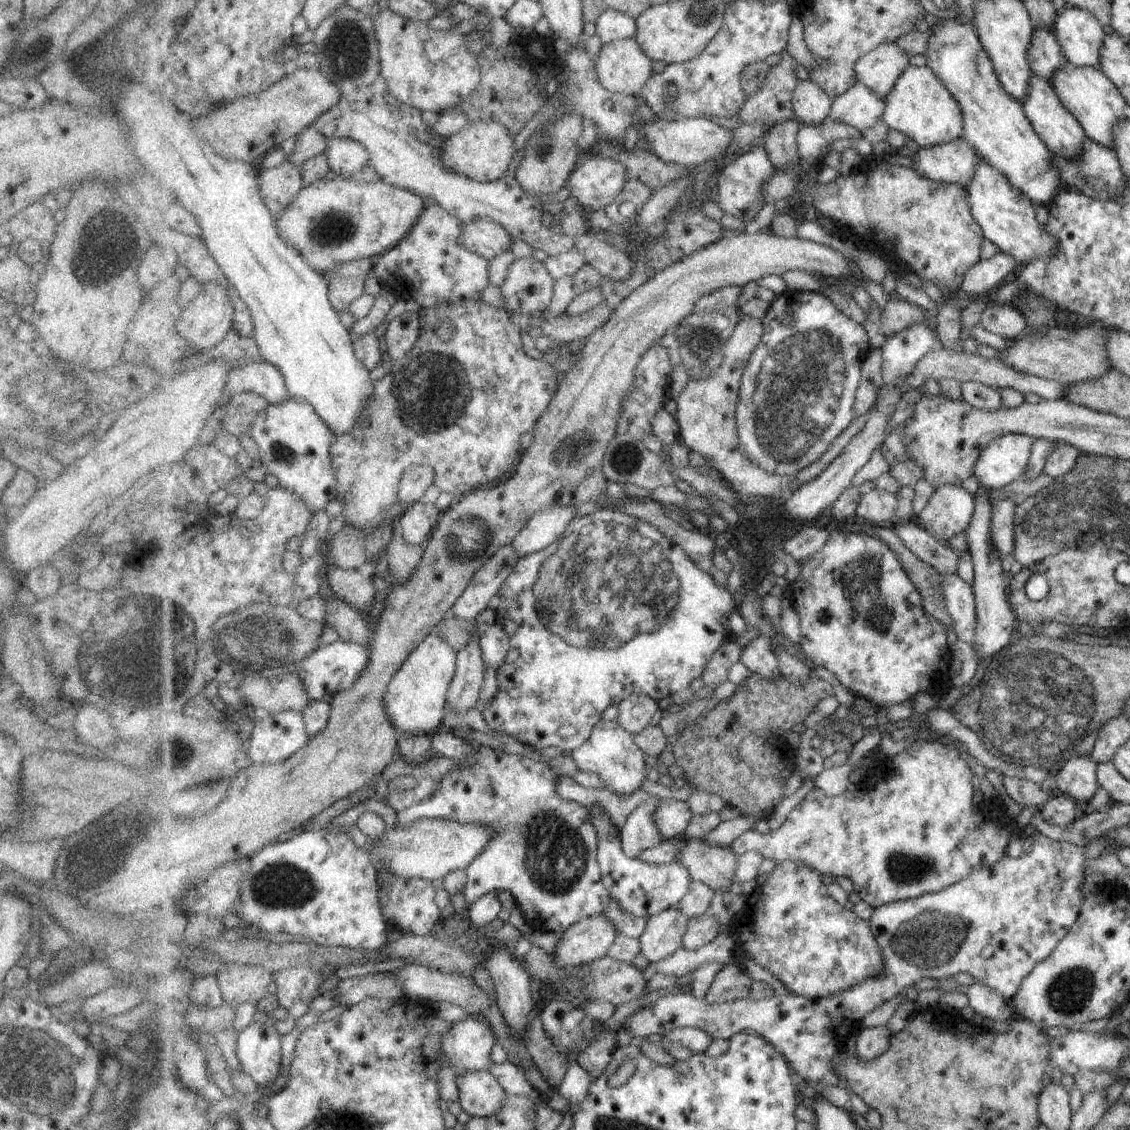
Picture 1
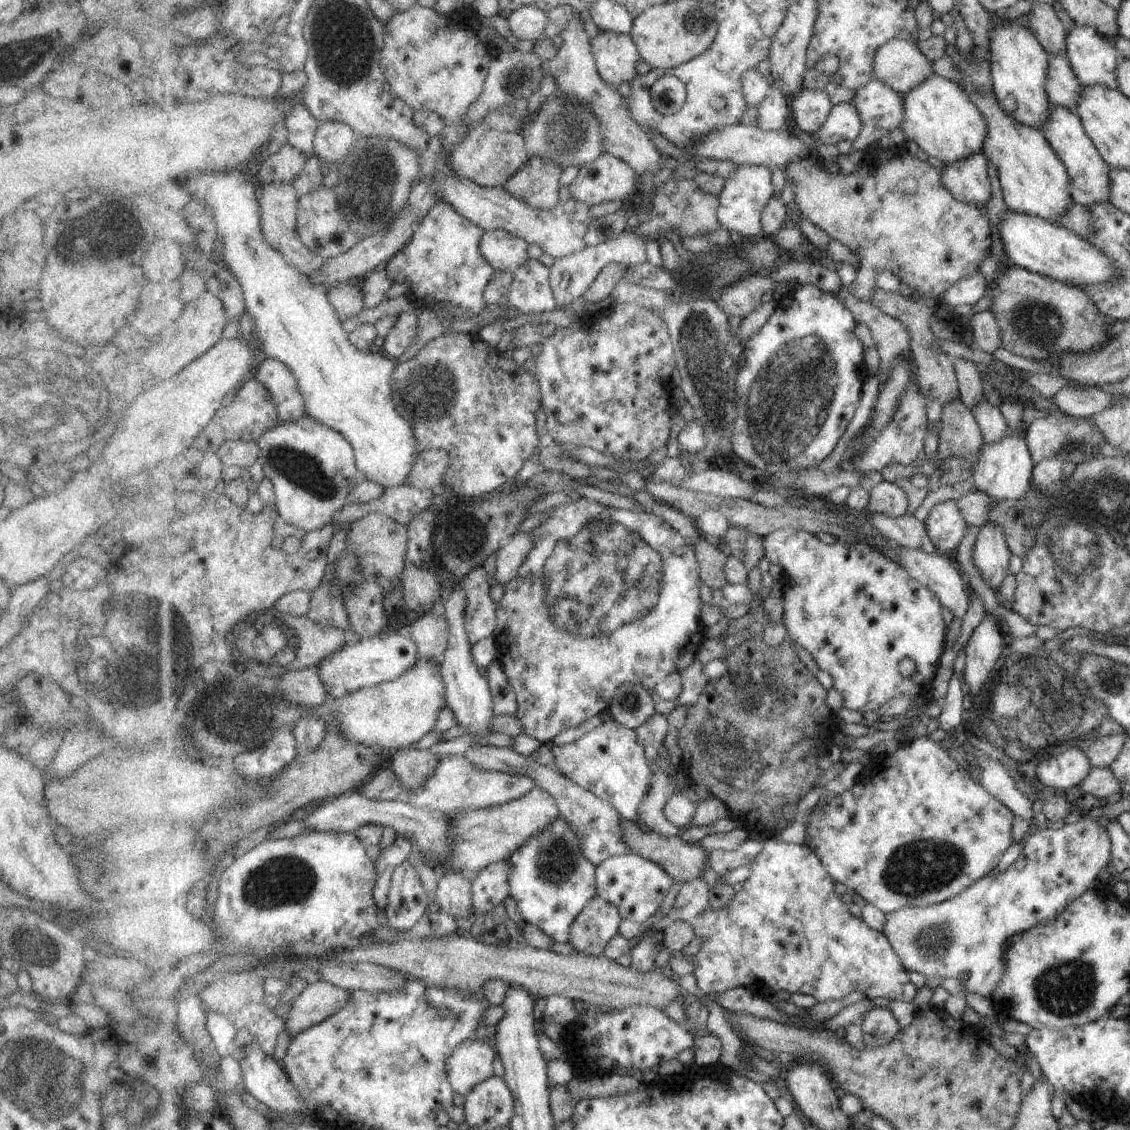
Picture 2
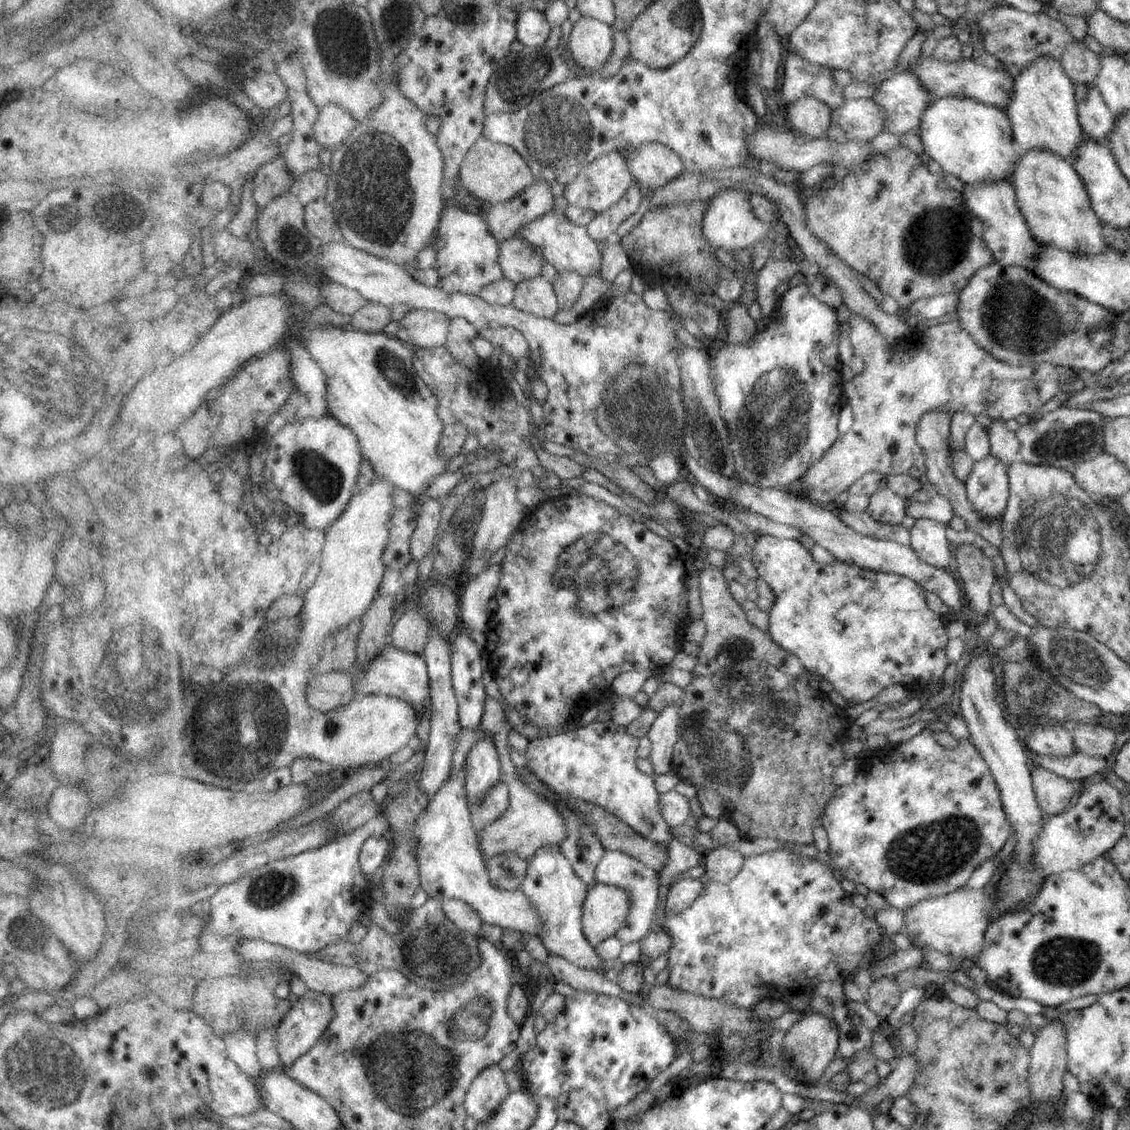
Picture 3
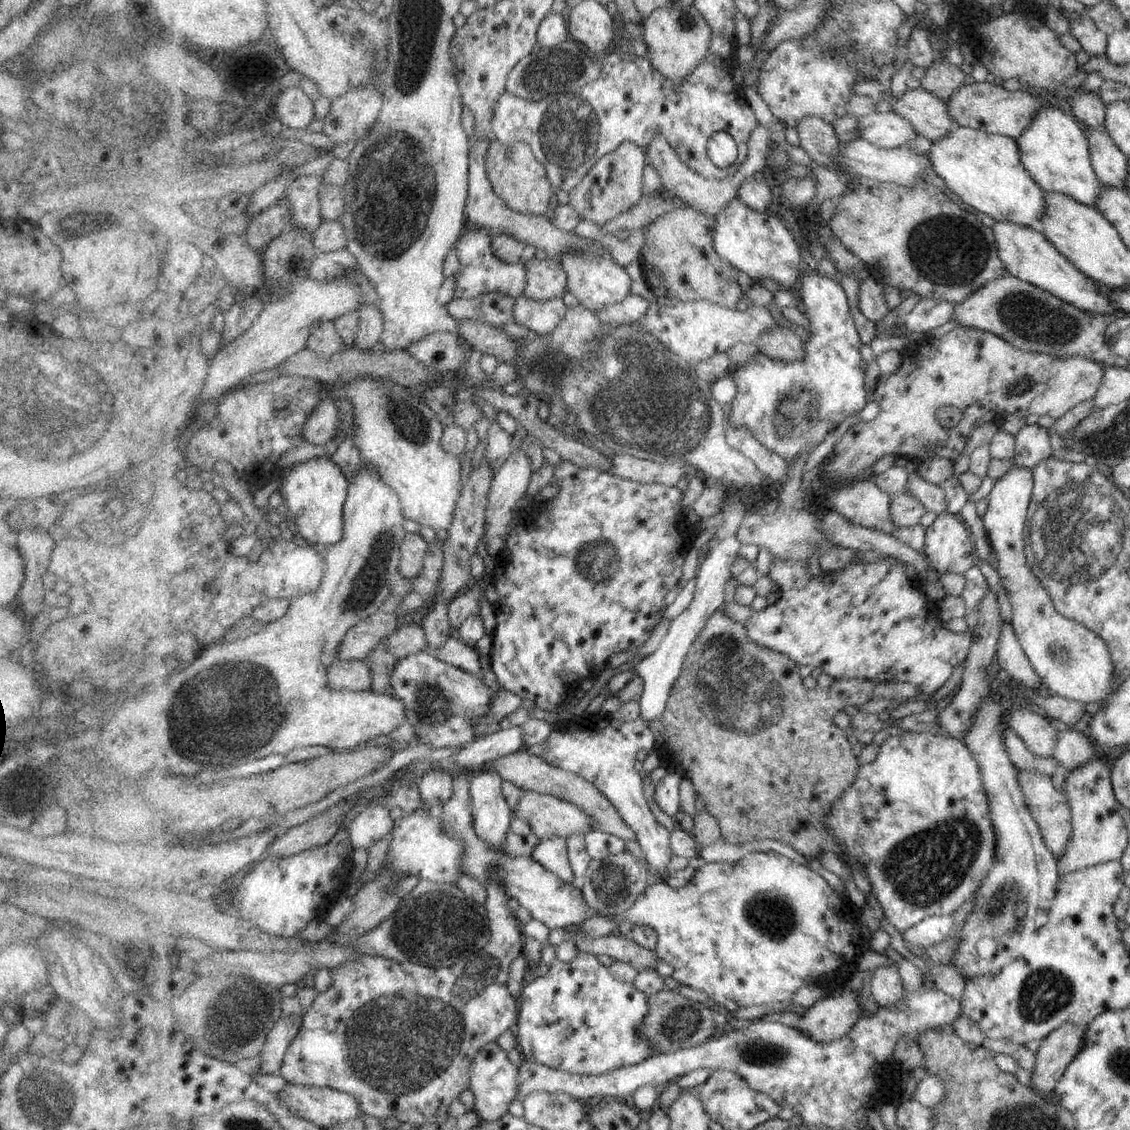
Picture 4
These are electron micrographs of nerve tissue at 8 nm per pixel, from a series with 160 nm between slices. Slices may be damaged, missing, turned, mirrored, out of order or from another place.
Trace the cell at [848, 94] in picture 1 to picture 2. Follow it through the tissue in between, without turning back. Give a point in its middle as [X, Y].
[885, 108]

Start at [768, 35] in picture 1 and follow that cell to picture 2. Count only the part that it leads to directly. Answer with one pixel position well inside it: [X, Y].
[716, 99]

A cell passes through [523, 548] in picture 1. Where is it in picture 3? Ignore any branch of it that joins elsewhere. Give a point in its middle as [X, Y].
[475, 606]

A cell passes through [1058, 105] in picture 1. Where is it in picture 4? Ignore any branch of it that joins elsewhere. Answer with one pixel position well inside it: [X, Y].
[1116, 204]

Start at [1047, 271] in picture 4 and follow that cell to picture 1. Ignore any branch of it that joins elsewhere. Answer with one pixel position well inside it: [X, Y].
[958, 162]

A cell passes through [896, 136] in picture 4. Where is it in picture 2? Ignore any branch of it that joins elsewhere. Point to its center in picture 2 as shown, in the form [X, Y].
[847, 124]

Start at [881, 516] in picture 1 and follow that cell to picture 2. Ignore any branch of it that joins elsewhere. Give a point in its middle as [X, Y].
[888, 498]

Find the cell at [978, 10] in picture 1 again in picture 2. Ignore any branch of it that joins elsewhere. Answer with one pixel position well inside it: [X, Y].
[1021, 66]

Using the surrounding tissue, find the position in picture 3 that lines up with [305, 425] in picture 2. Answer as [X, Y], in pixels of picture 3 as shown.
[308, 407]

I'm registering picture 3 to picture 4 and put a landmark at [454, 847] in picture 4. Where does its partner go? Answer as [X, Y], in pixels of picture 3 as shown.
[451, 871]

